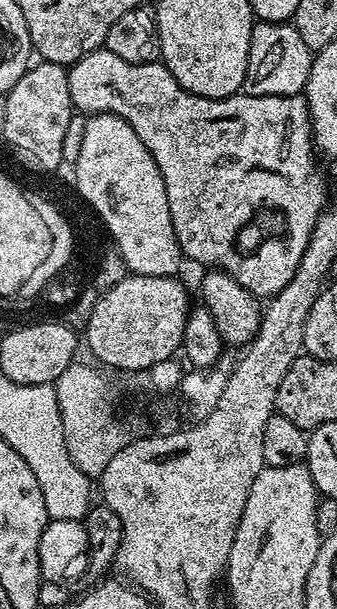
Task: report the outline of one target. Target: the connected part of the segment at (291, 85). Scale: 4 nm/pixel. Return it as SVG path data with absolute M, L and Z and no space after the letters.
M254 23L251 30L251 46L247 58L247 74L243 92L246 96L299 96L311 70L314 53L299 38L299 30L292 23Z

